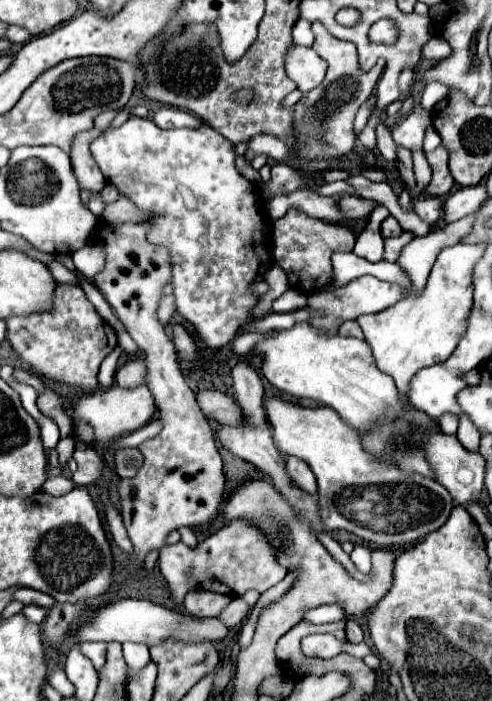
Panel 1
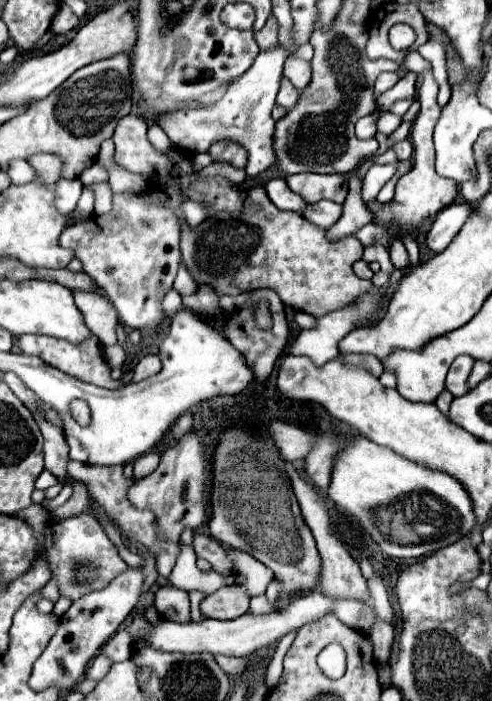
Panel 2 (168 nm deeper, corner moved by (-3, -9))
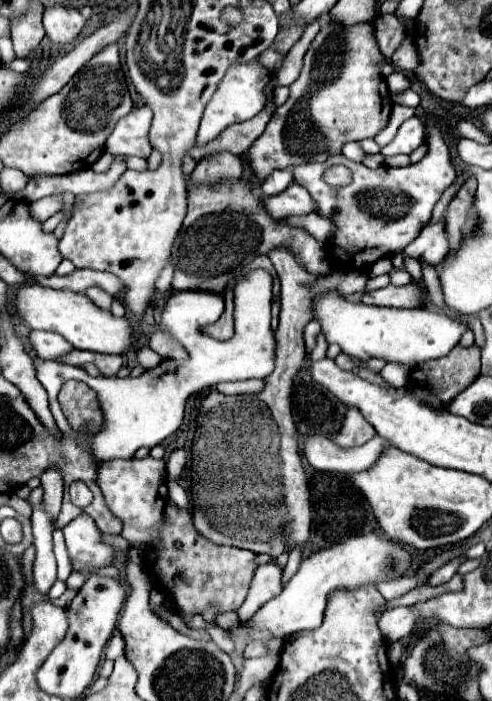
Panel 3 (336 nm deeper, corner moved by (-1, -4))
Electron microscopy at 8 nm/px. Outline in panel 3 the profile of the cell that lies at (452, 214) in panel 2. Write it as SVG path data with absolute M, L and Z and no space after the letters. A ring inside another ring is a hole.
M438 222L438 224L428 224L420 232L420 236L410 246L406 246L406 256L426 262L430 266L438 266L442 264L442 258L446 258L448 248L450 246L446 240L444 222Z

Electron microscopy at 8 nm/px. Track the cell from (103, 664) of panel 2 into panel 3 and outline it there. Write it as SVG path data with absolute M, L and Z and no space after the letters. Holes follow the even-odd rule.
M114 632L108 646L106 646L106 658L118 658L124 654L124 638L120 632Z

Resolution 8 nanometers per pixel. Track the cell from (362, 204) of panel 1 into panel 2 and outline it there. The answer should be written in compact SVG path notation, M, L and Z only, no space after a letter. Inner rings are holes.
M320 201L320 203L308 205L308 209L304 211L304 217L318 227L330 229L342 217L342 205L336 205L332 201Z

